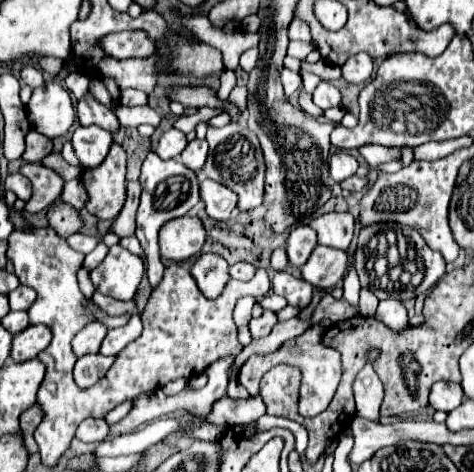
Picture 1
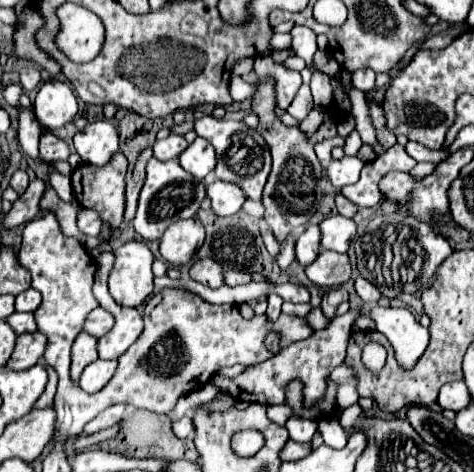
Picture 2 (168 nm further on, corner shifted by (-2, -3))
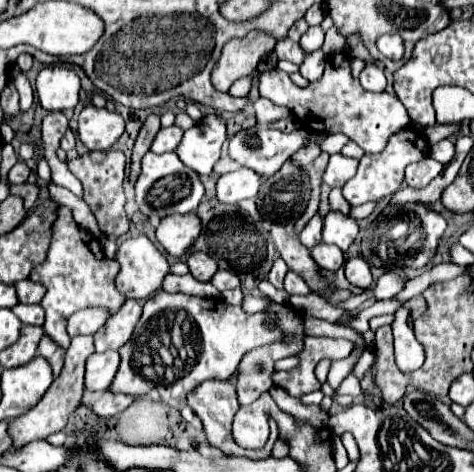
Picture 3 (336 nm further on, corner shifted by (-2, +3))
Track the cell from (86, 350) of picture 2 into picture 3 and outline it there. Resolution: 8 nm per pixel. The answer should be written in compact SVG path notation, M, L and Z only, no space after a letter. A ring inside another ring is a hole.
M75 336L71 338L71 344L65 354L65 366L61 374L53 380L51 388L45 392L45 396L39 400L37 406L33 406L23 416L15 418L9 426L9 436L13 438L15 448L21 448L33 440L45 440L49 434L55 434L65 428L69 416L75 412L75 408L81 404L83 392L85 392L85 360L95 352L93 348L93 336Z

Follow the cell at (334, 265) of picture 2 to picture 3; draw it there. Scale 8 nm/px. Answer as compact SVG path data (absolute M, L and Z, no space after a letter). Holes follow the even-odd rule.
M317 244L313 250L313 260L323 268L323 270L329 270L329 272L335 272L339 270L343 264L345 264L345 256L343 252L337 248L337 246L329 246L329 244Z

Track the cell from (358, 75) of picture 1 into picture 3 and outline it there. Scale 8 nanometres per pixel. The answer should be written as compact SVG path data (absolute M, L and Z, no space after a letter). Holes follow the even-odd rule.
M367 66L361 74L359 74L359 80L361 80L361 86L365 90L371 90L371 92L383 92L385 86L387 86L387 80L385 80L385 74L383 70L375 68L375 66Z

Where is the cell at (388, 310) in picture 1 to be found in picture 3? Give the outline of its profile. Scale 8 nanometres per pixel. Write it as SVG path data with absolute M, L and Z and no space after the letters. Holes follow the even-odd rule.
M399 308L395 312L393 336L395 336L395 362L401 372L413 372L423 364L423 346L417 342L413 328L407 324L410 311L407 308Z

